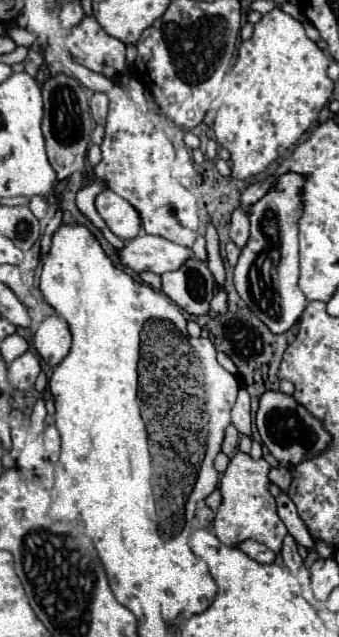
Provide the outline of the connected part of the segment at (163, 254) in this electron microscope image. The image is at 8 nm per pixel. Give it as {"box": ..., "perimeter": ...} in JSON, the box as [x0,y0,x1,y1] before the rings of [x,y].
{"box":[120,233,194,273],"perimeter":[[[140,233],[136,239],[126,241],[124,249],[120,251],[122,265],[134,271],[152,271],[152,273],[166,273],[180,269],[184,261],[194,257],[192,249],[166,241],[164,237]]]}

